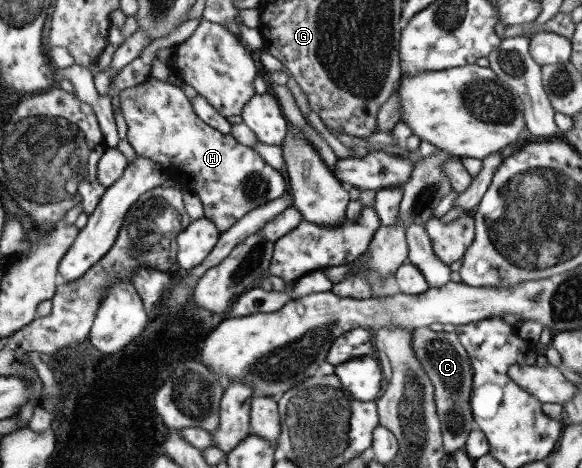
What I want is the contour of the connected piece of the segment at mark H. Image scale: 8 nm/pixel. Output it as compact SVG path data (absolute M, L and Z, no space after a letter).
M149 76L145 82L118 92L119 111L126 123L126 139L136 155L159 163L176 178L181 188L195 194L203 206L203 217L217 229L219 234L228 231L241 217L285 192L283 171L271 168L253 149L239 144L230 133L223 135L203 123L191 108L180 86Z

